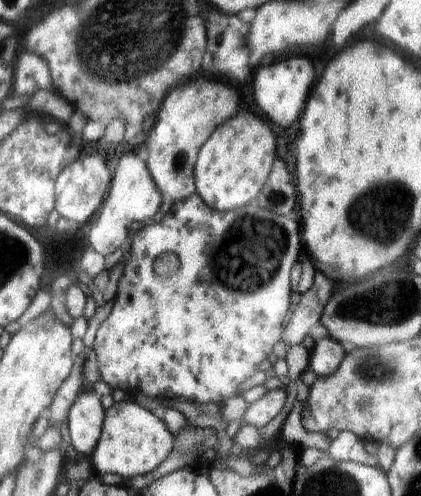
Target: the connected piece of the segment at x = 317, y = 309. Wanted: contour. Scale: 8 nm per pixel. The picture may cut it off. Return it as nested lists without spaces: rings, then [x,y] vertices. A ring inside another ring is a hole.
[[[316,271],[312,288],[301,296],[296,310],[291,314],[292,318],[282,332],[284,342],[289,345],[302,345],[310,328],[320,323],[321,314],[334,293],[336,283],[326,274]]]

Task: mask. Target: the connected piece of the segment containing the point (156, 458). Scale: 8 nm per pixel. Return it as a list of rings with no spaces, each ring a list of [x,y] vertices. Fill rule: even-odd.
[[[133,400],[115,402],[105,410],[103,428],[94,452],[91,466],[99,476],[105,472],[118,474],[124,479],[153,474],[174,448],[170,421],[163,421],[150,410],[140,407]]]

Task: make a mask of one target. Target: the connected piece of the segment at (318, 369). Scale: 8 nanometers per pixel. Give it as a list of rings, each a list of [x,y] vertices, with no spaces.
[[[328,336],[315,343],[310,353],[309,369],[320,376],[330,376],[340,366],[347,351],[343,343]]]

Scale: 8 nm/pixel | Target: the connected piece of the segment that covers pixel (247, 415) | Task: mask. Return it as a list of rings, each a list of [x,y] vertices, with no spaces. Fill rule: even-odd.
[[[285,388],[269,390],[255,402],[248,403],[244,412],[244,423],[262,429],[272,422],[282,412],[286,402]]]

